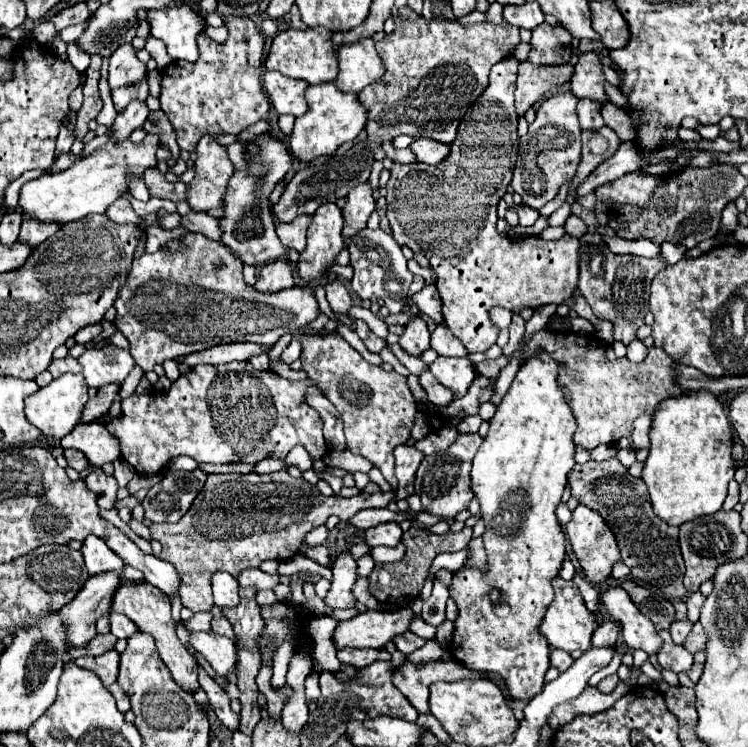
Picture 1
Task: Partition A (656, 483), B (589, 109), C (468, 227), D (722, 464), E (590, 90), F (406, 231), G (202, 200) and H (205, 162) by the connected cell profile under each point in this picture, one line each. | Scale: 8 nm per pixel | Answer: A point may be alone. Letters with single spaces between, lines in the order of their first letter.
A D
B
C F
E
G H

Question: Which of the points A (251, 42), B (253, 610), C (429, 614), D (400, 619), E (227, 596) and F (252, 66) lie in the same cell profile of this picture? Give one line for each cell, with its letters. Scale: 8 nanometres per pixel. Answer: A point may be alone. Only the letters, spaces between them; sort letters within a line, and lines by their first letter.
A F
B
C
D
E

